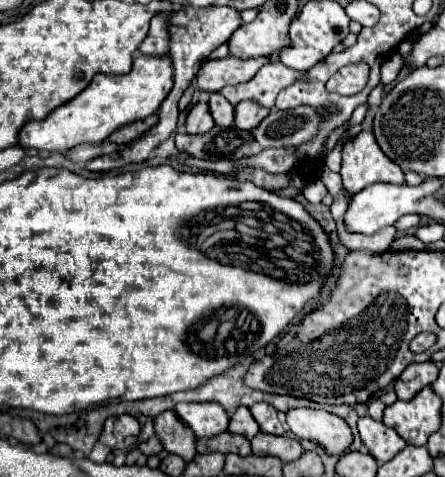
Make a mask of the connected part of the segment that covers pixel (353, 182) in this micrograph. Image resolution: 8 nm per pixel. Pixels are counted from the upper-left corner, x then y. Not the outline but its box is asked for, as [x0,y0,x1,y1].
[339,130,405,194]

